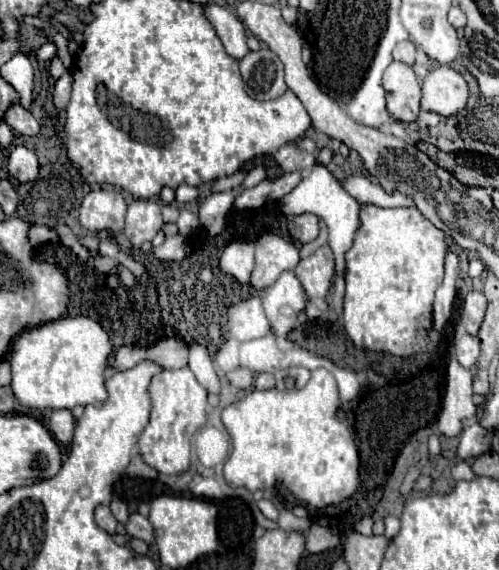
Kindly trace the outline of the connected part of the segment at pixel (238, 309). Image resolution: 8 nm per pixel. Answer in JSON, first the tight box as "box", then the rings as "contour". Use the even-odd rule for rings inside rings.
{"box":[226,296,270,342],"contour":[[[252,296],[248,300],[232,304],[226,310],[226,316],[228,316],[226,334],[234,336],[240,342],[260,338],[260,336],[266,336],[270,332],[268,318],[264,314],[264,308],[260,306],[258,296]]]}

